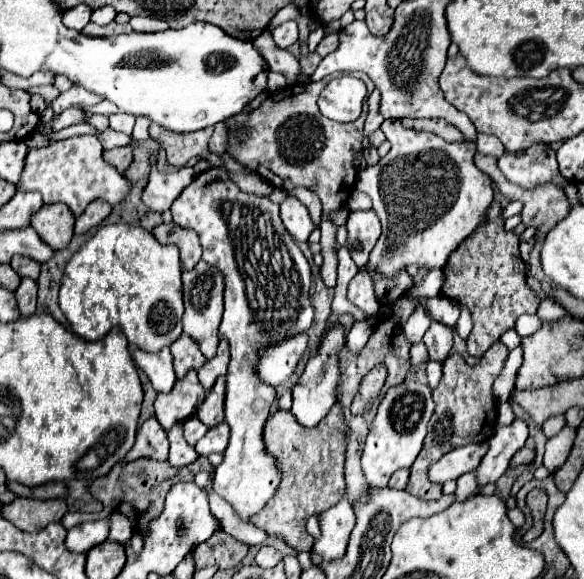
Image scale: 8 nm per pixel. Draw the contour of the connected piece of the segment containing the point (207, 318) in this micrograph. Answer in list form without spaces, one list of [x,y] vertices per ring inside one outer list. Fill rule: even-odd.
[[[199,261],[195,269],[183,271],[183,303],[185,303],[185,313],[183,313],[183,331],[191,335],[201,353],[211,359],[217,351],[219,345],[219,323],[223,317],[223,279],[221,273],[215,271],[215,267],[209,267],[205,261]]]

